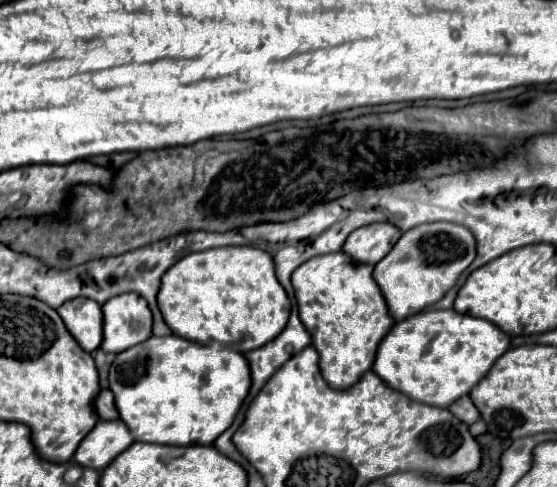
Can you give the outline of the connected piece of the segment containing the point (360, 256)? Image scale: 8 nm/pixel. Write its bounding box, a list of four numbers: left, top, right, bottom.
[344,222,400,264]

